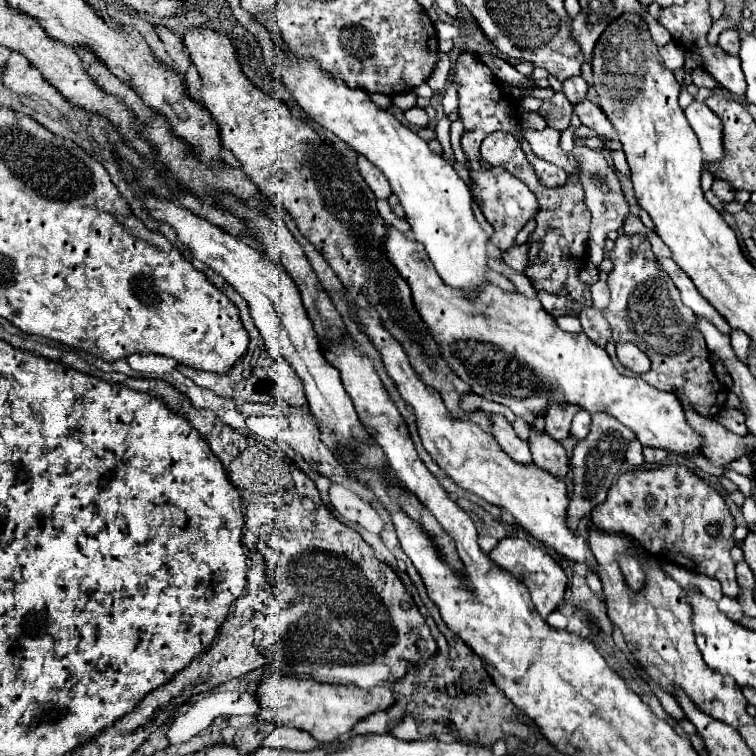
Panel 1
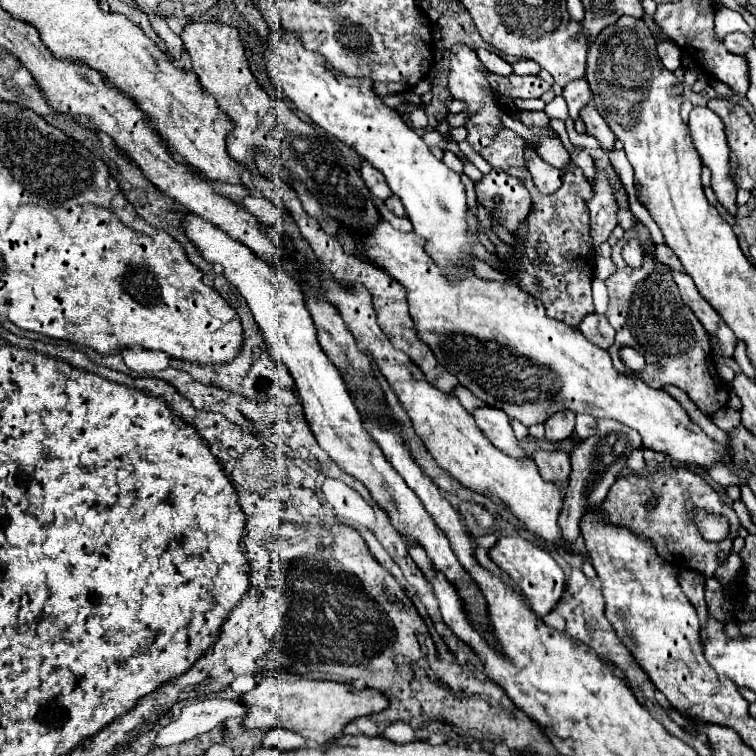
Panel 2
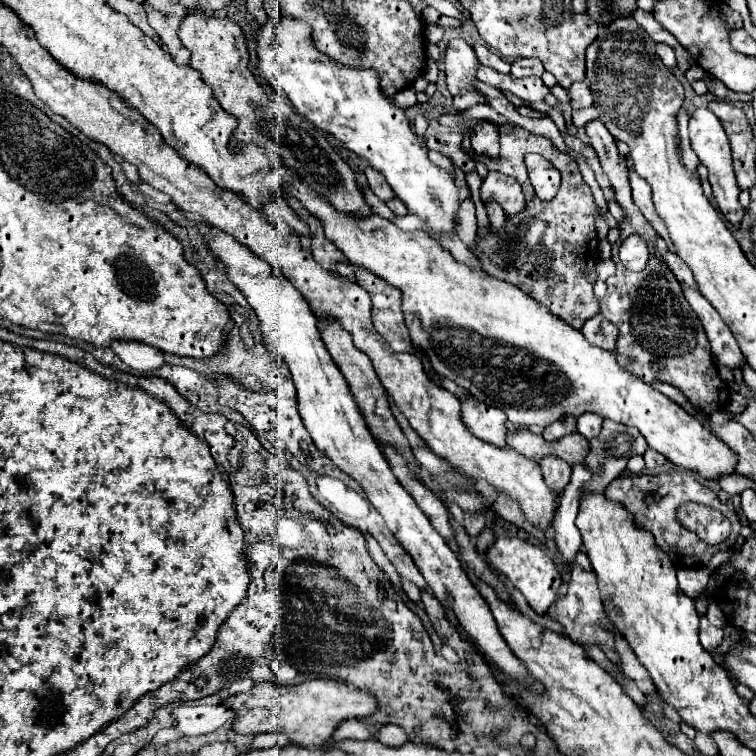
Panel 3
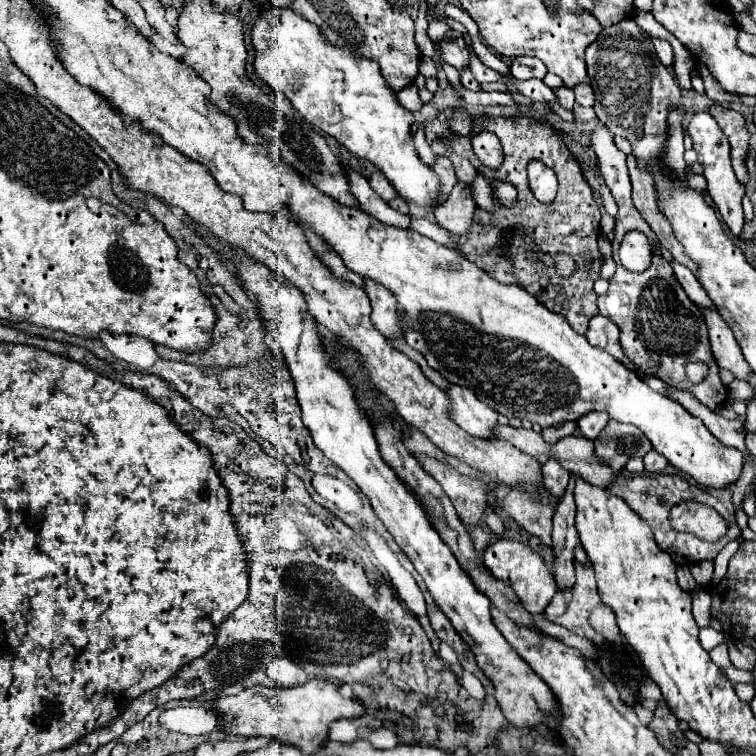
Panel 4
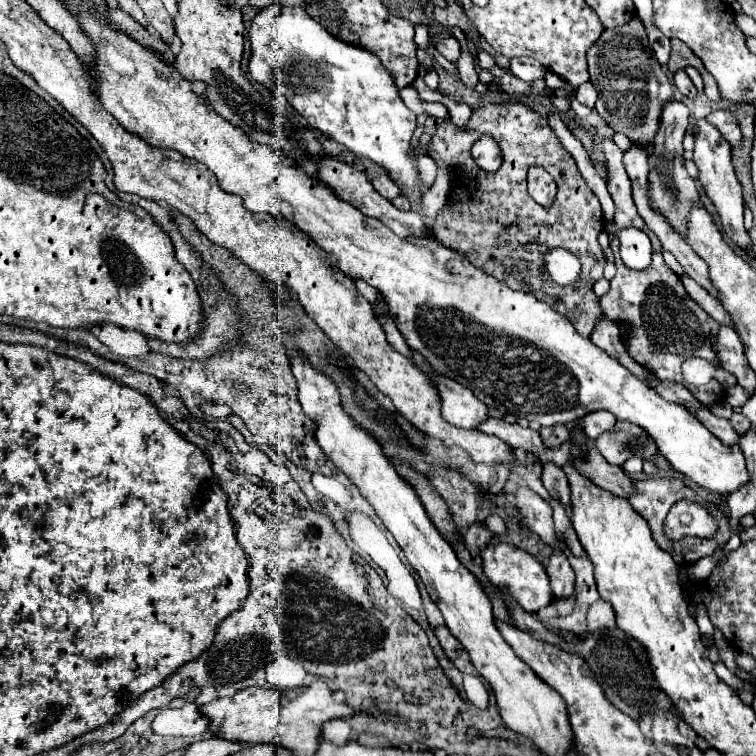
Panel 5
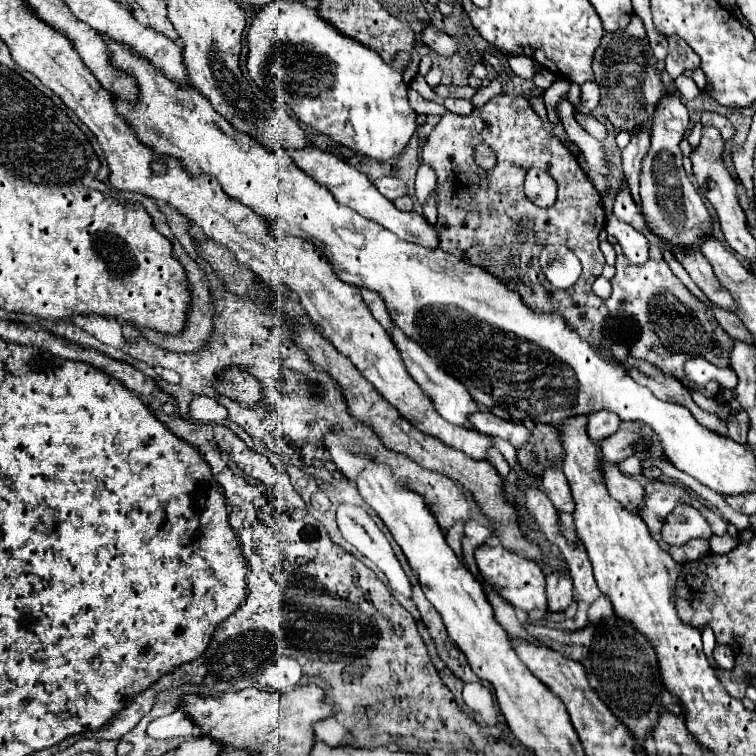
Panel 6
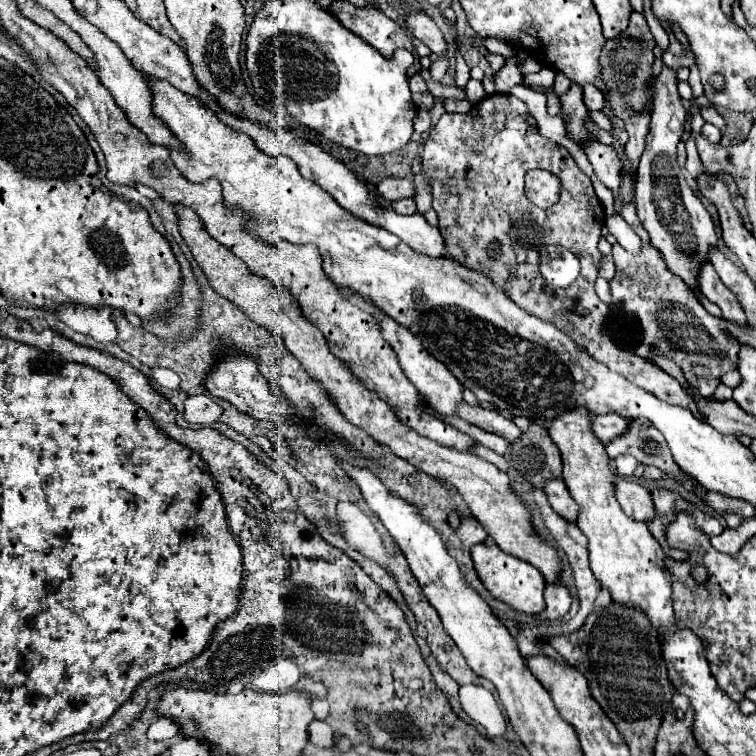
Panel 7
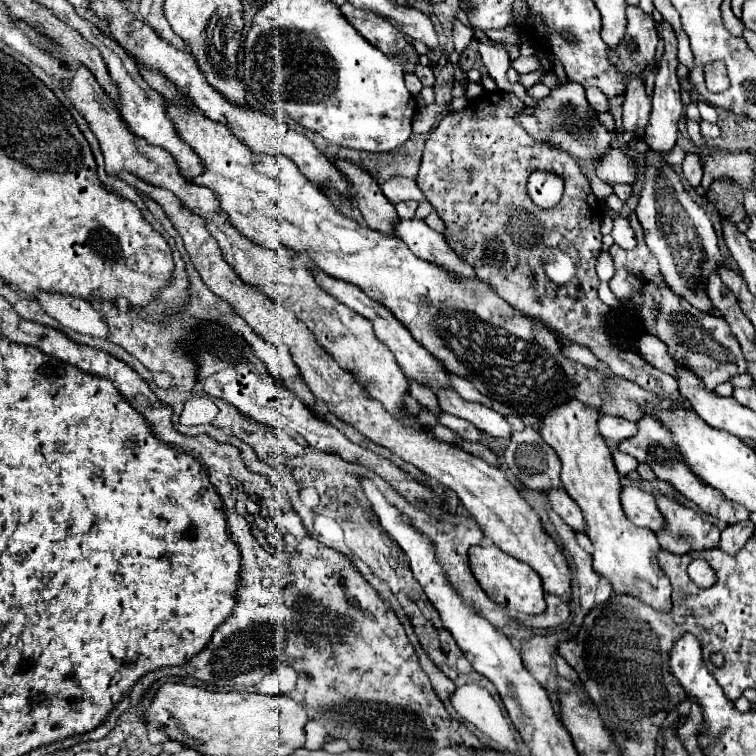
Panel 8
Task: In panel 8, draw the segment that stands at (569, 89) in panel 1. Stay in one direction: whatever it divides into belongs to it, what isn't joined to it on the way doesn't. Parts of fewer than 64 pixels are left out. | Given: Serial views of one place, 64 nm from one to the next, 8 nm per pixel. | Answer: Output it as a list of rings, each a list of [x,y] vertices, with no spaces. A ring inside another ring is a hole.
[[[586,88],[586,98],[596,112],[608,112],[608,98],[598,88]]]

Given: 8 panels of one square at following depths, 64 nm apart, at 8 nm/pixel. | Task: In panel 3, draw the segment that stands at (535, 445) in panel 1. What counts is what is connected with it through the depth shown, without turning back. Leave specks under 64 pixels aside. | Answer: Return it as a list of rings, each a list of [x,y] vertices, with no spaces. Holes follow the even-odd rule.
[[[544,456],[540,460],[540,470],[542,470],[544,482],[552,486],[552,490],[556,492],[564,490],[564,486],[570,480],[570,472],[572,472],[570,464],[566,460],[560,460],[558,456]]]

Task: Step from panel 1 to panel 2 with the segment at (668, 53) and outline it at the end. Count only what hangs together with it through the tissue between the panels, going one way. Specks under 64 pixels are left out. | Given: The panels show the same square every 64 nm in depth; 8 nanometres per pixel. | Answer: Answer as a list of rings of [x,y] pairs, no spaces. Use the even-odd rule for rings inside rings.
[[[662,42],[662,44],[658,44],[658,54],[662,58],[662,64],[670,72],[674,72],[674,70],[678,70],[682,66],[682,62],[680,62],[682,50],[680,50],[680,46],[676,42]]]

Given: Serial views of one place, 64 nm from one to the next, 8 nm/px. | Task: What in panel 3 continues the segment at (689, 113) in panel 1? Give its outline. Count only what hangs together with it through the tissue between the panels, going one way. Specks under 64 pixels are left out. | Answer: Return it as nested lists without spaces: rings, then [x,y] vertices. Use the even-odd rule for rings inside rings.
[[[698,108],[694,110],[694,114],[690,116],[690,142],[692,142],[692,150],[696,152],[696,156],[700,158],[700,162],[708,168],[708,180],[712,184],[712,192],[714,192],[714,200],[720,206],[722,214],[738,228],[740,220],[744,216],[744,208],[738,202],[738,194],[740,188],[736,184],[734,178],[734,170],[732,170],[732,158],[730,158],[730,144],[726,138],[726,132],[720,124],[720,120],[708,110],[708,108]]]

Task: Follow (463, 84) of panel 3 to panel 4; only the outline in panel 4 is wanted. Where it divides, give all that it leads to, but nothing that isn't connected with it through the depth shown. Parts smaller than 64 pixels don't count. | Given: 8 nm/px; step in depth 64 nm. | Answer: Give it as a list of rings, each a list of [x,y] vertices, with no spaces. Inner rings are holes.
[[[448,38],[448,40],[442,40],[440,50],[442,50],[442,60],[446,64],[454,66],[462,74],[462,70],[470,62],[470,52],[468,52],[468,46],[466,46],[464,38]]]

